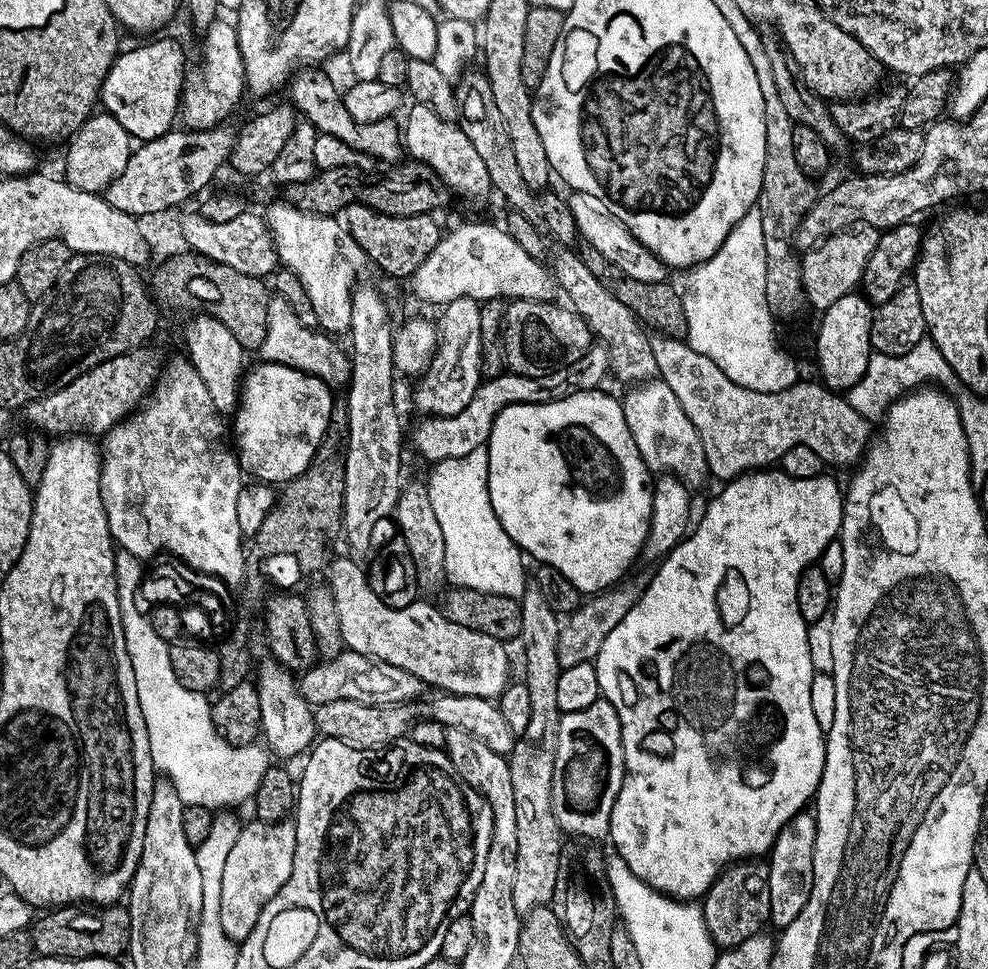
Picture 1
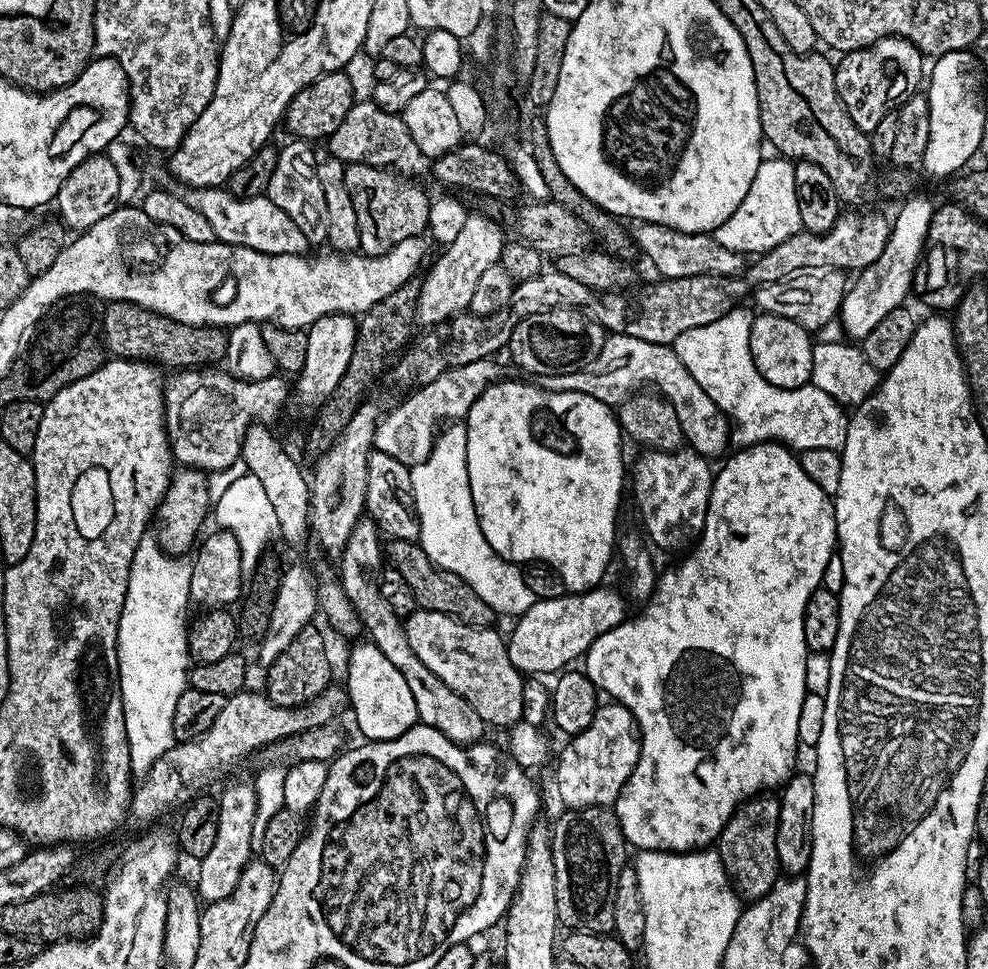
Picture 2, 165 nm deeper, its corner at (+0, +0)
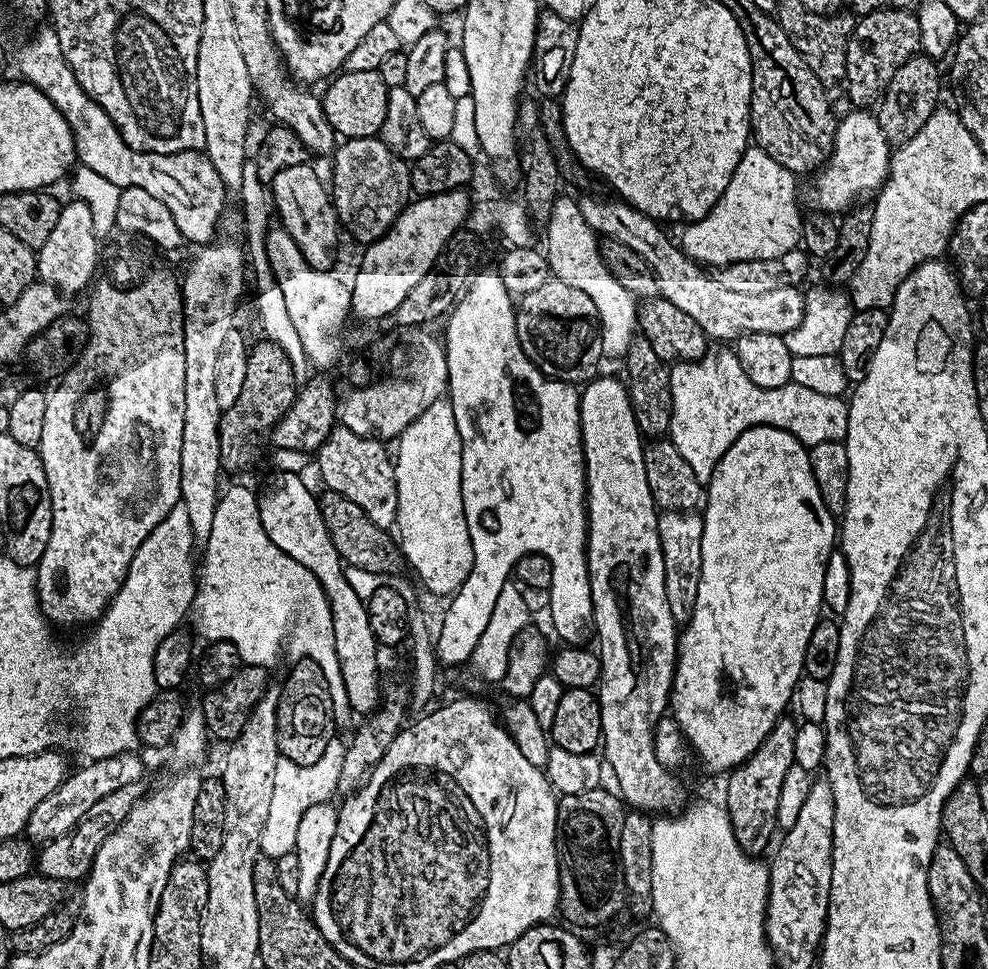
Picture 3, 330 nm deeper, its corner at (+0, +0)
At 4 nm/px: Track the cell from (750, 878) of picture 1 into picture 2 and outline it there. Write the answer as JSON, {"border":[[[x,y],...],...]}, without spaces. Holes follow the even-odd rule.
{"border":[[[761,794],[745,800],[736,808],[735,814],[726,822],[718,837],[720,861],[741,901],[751,902],[762,898],[781,879],[778,862],[778,814],[780,801],[775,795]]]}

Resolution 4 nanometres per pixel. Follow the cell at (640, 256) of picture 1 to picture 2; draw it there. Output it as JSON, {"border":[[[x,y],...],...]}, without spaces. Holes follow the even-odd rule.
{"border":[[[637,223],[634,228],[636,247],[664,278],[694,278],[695,276],[738,276],[746,267],[743,252],[726,250],[707,232],[676,232],[661,224]]]}

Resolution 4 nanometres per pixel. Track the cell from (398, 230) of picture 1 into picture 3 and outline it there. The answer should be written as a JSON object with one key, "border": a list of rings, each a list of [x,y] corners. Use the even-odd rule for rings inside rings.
{"border":[[[376,136],[366,138],[345,139],[337,147],[331,157],[332,184],[330,180],[330,195],[332,207],[336,210],[336,219],[356,240],[361,240],[361,245],[367,246],[382,238],[392,229],[401,212],[408,207],[410,197],[413,195],[410,182],[410,164],[398,154],[394,154]]]}

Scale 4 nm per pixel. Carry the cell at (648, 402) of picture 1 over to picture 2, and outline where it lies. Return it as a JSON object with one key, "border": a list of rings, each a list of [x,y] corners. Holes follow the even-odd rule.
{"border":[[[648,450],[640,455],[644,456],[638,457],[636,465],[630,468],[630,496],[636,499],[636,508],[644,519],[647,539],[664,552],[683,553],[695,545],[704,530],[714,479],[714,470],[709,466],[711,463],[691,450]]]}

